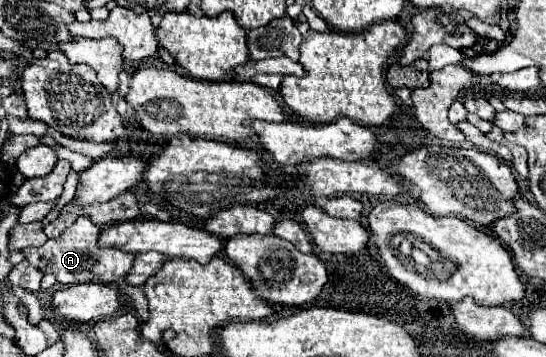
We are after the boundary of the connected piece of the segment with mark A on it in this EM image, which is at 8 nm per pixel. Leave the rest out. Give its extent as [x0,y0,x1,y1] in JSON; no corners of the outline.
[25,217,149,323]

